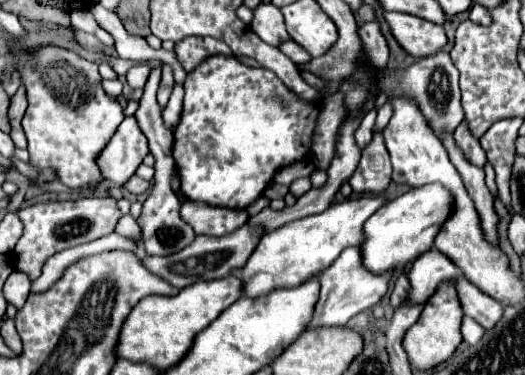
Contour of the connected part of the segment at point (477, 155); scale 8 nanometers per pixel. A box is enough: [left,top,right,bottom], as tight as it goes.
[455,120,487,166]

